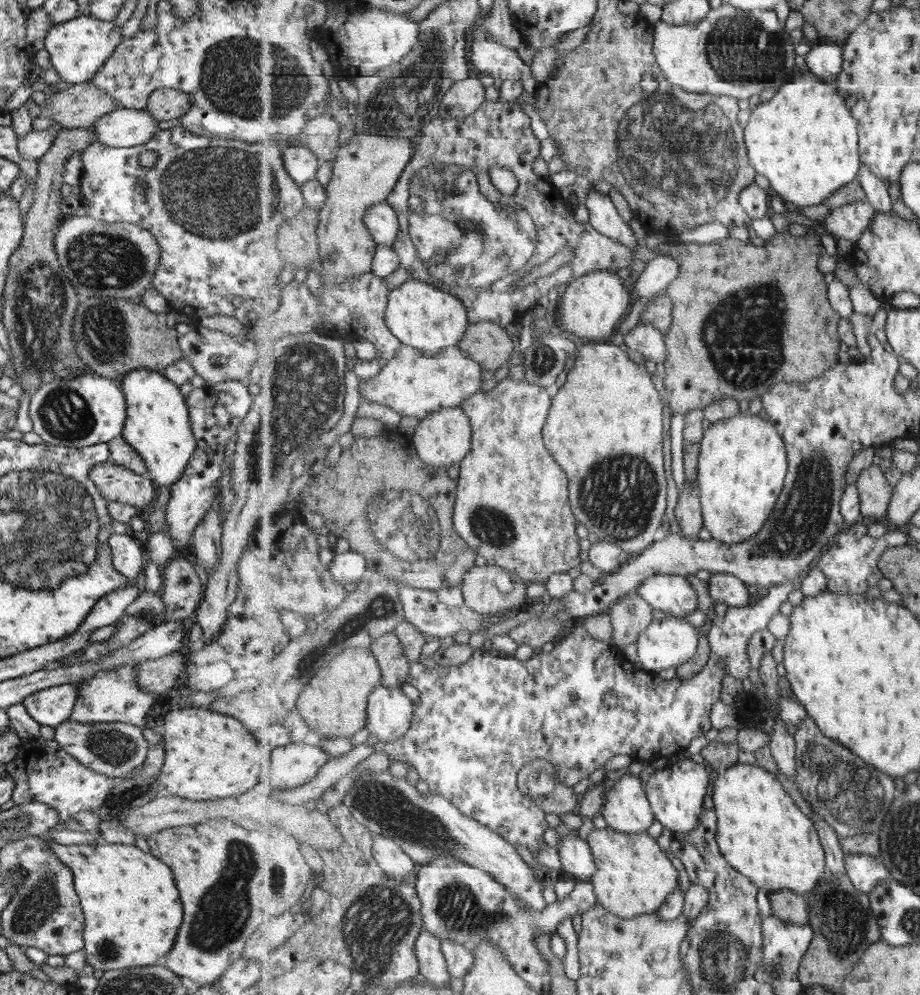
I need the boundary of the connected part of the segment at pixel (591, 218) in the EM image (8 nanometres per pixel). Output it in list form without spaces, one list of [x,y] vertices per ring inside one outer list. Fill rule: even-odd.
[[[590,188],[586,194],[584,205],[588,212],[588,223],[601,234],[605,234],[633,250],[640,245],[633,233],[633,227],[619,216],[615,204],[611,202],[608,195],[600,194],[594,188]]]

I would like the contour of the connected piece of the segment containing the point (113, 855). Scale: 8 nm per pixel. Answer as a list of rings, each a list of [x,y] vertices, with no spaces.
[[[48,843],[72,872],[74,893],[84,916],[84,962],[94,970],[119,970],[155,965],[173,946],[182,906],[171,869],[135,845]]]

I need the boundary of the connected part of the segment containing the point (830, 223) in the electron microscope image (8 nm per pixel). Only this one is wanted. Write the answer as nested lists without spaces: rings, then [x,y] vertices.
[[[868,200],[846,204],[826,215],[826,229],[836,239],[856,244],[878,213]]]

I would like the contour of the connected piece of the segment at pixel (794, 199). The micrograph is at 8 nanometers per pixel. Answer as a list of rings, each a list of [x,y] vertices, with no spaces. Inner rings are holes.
[[[810,73],[803,74],[802,77],[796,81],[789,81],[785,83],[785,86],[776,90],[776,95],[768,102],[761,103],[759,106],[752,108],[752,115],[750,121],[745,127],[745,142],[749,159],[753,167],[756,168],[756,172],[768,179],[770,187],[773,188],[777,194],[781,195],[785,201],[799,206],[817,206],[829,198],[832,194],[835,194],[840,188],[847,186],[850,182],[853,182],[857,178],[859,168],[861,168],[861,154],[860,154],[860,128],[859,123],[855,116],[852,114],[852,110],[848,108],[848,104],[845,102],[845,98],[839,95],[837,86],[834,81],[822,79],[822,82],[817,82],[814,76]]]

